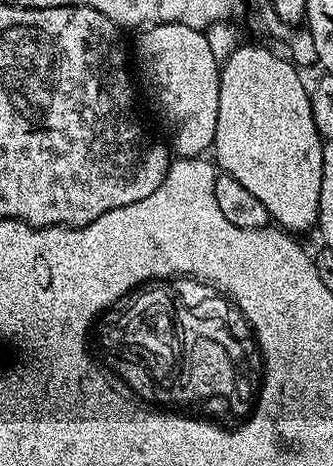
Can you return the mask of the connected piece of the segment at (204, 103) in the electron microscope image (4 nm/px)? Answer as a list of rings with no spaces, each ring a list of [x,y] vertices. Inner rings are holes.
[[[152,24],[138,33],[139,41],[133,44],[133,56],[139,59],[139,72],[145,83],[151,87],[151,96],[163,115],[163,120],[175,131],[175,137],[169,140],[174,155],[179,158],[188,156],[202,157],[203,152],[212,147],[217,130],[217,106],[219,105],[219,69],[220,60],[209,50],[206,35],[200,29],[184,24]]]

